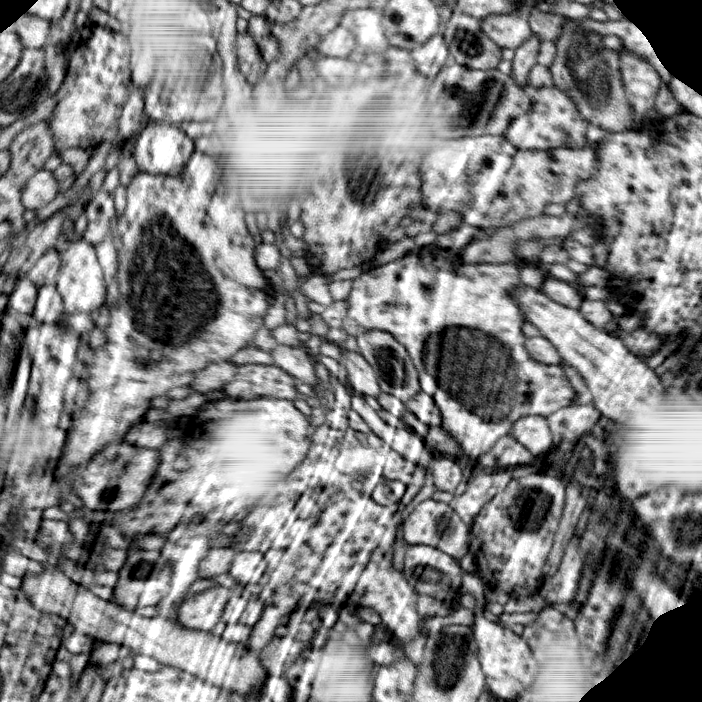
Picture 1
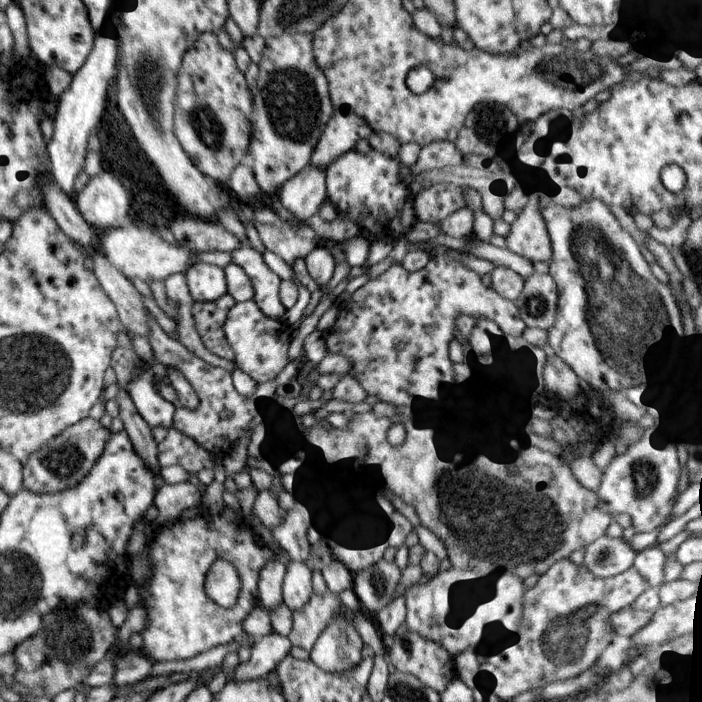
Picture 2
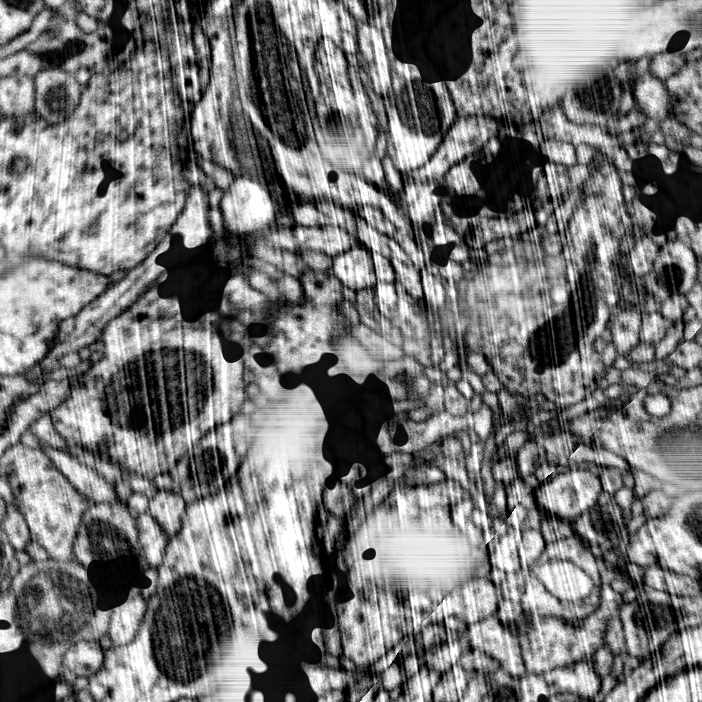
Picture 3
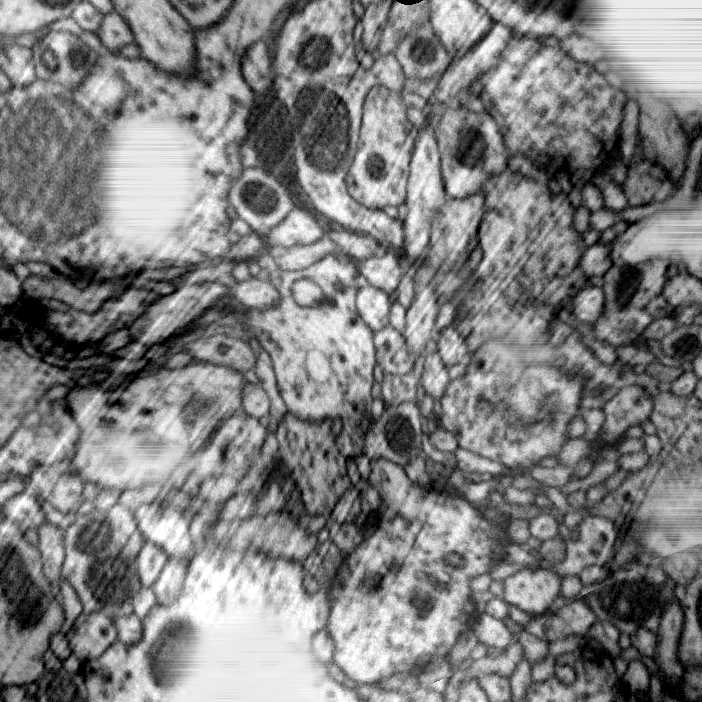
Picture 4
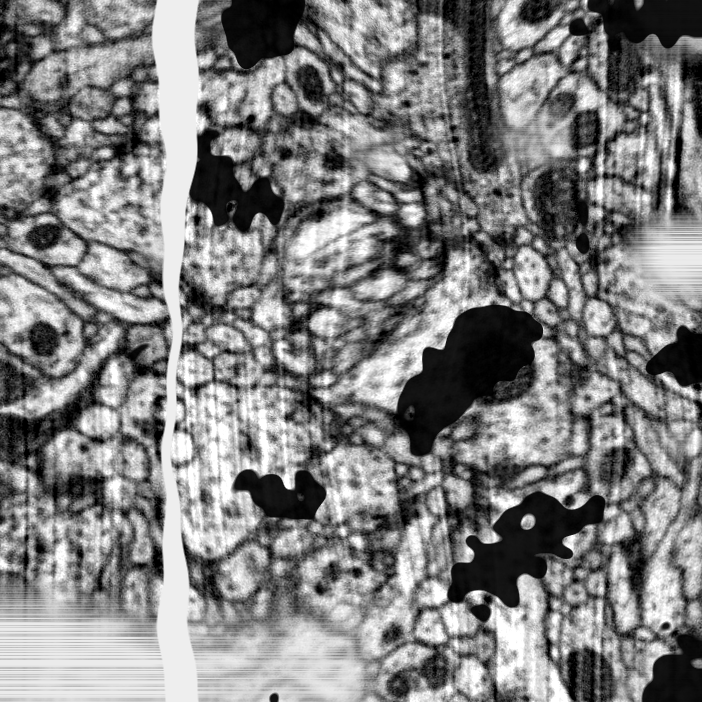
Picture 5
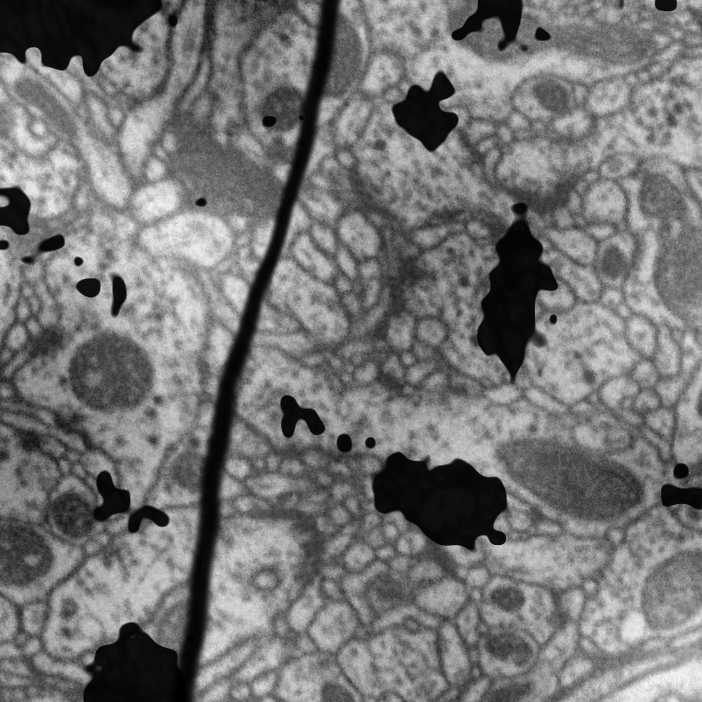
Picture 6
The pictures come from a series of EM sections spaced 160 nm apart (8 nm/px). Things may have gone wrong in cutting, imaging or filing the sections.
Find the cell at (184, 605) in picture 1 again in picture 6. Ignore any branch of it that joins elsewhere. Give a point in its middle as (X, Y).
(604, 202)

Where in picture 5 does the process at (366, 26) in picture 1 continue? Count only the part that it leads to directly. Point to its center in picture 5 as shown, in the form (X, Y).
(460, 616)

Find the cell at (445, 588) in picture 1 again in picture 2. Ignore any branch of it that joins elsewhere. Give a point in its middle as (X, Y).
(293, 102)

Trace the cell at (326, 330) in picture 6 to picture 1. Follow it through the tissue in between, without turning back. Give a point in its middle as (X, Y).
(396, 376)

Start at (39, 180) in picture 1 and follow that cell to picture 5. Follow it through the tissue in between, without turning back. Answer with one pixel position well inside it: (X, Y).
(600, 318)

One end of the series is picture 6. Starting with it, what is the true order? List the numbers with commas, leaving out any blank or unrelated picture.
6, 2, 3, 4, 5, 1

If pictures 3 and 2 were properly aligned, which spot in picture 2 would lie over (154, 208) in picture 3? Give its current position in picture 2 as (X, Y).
(36, 168)

